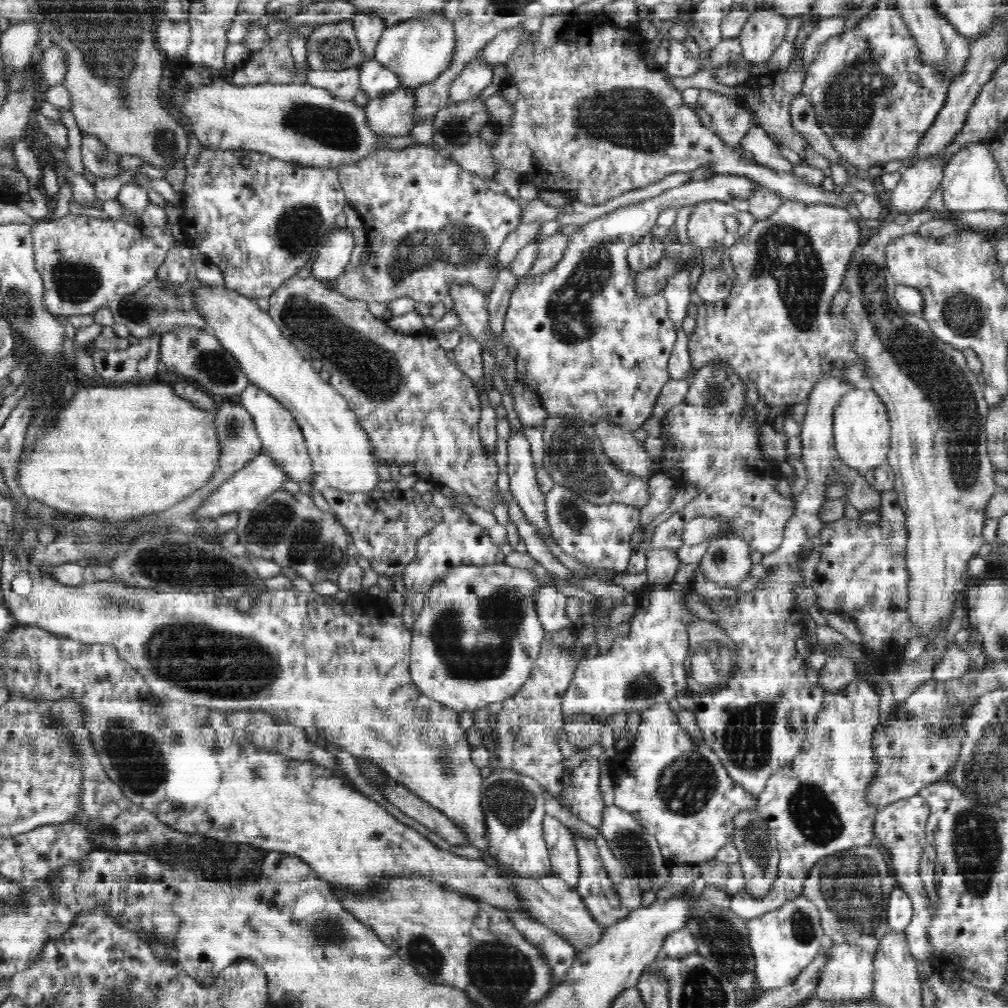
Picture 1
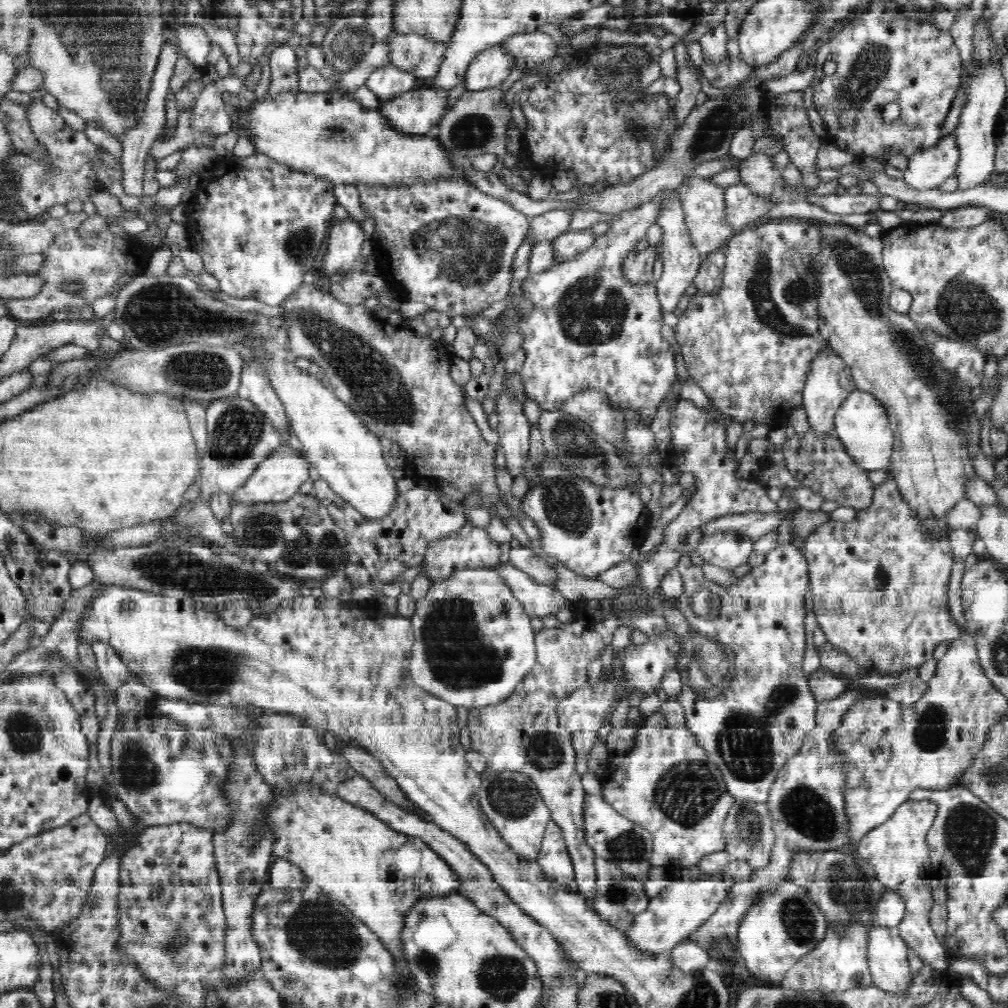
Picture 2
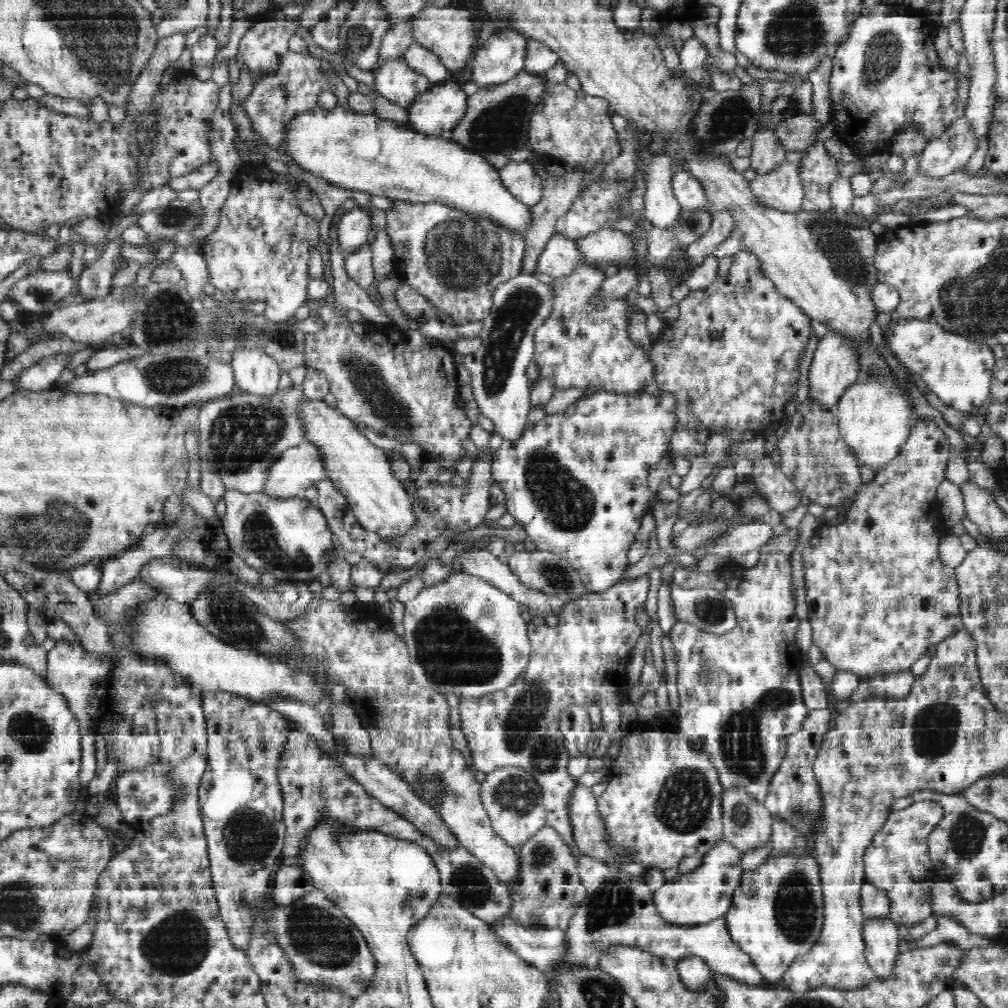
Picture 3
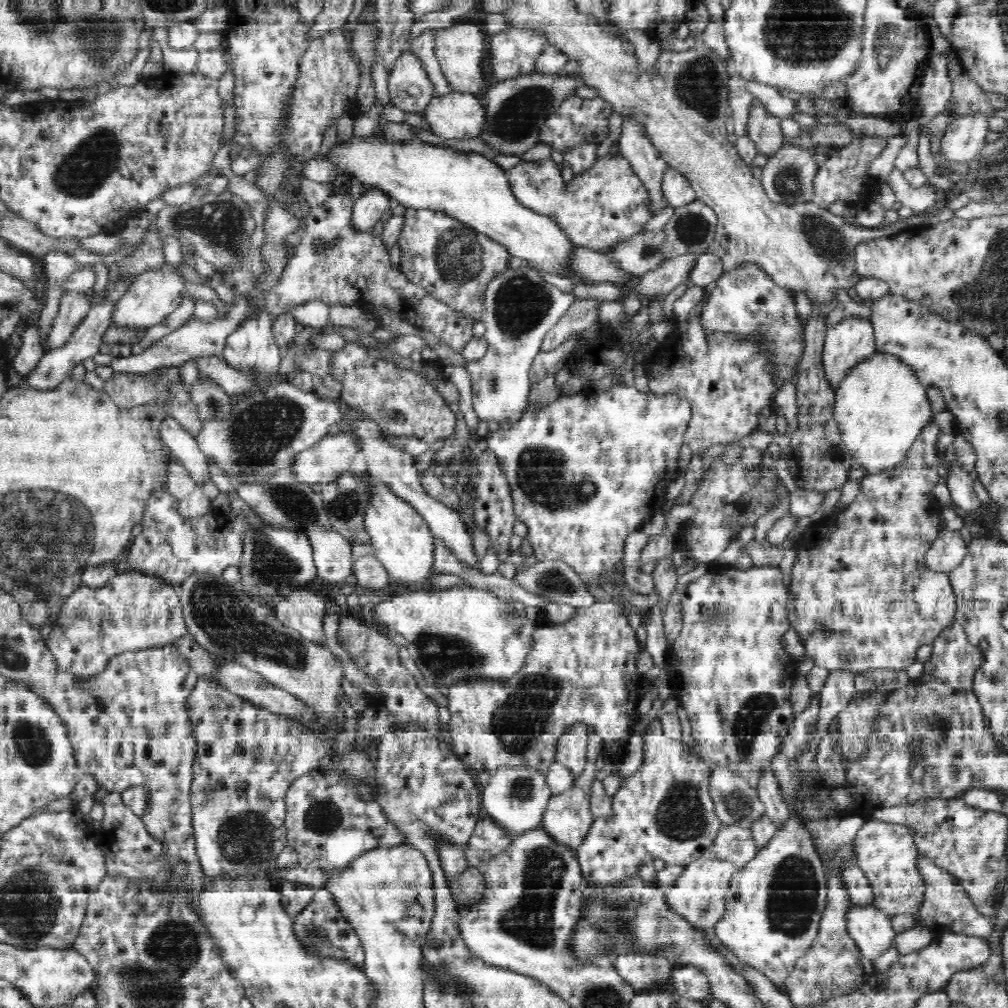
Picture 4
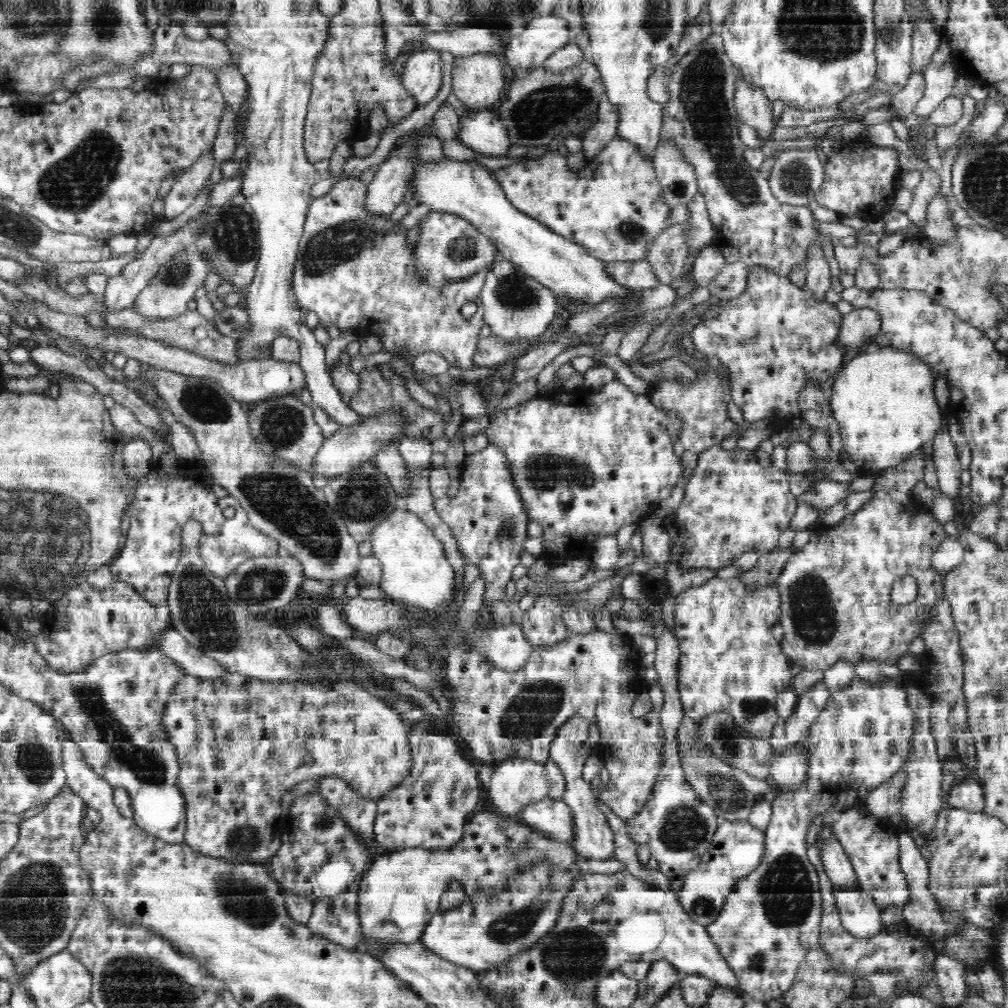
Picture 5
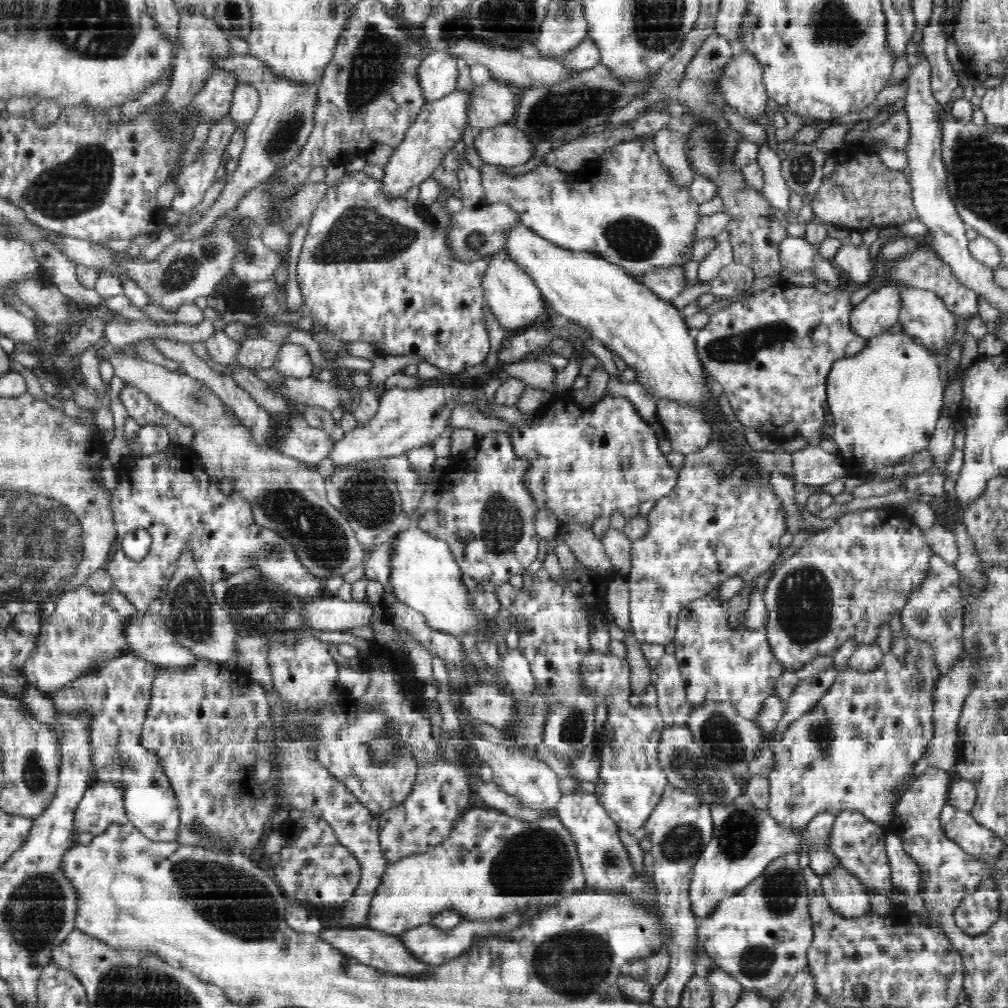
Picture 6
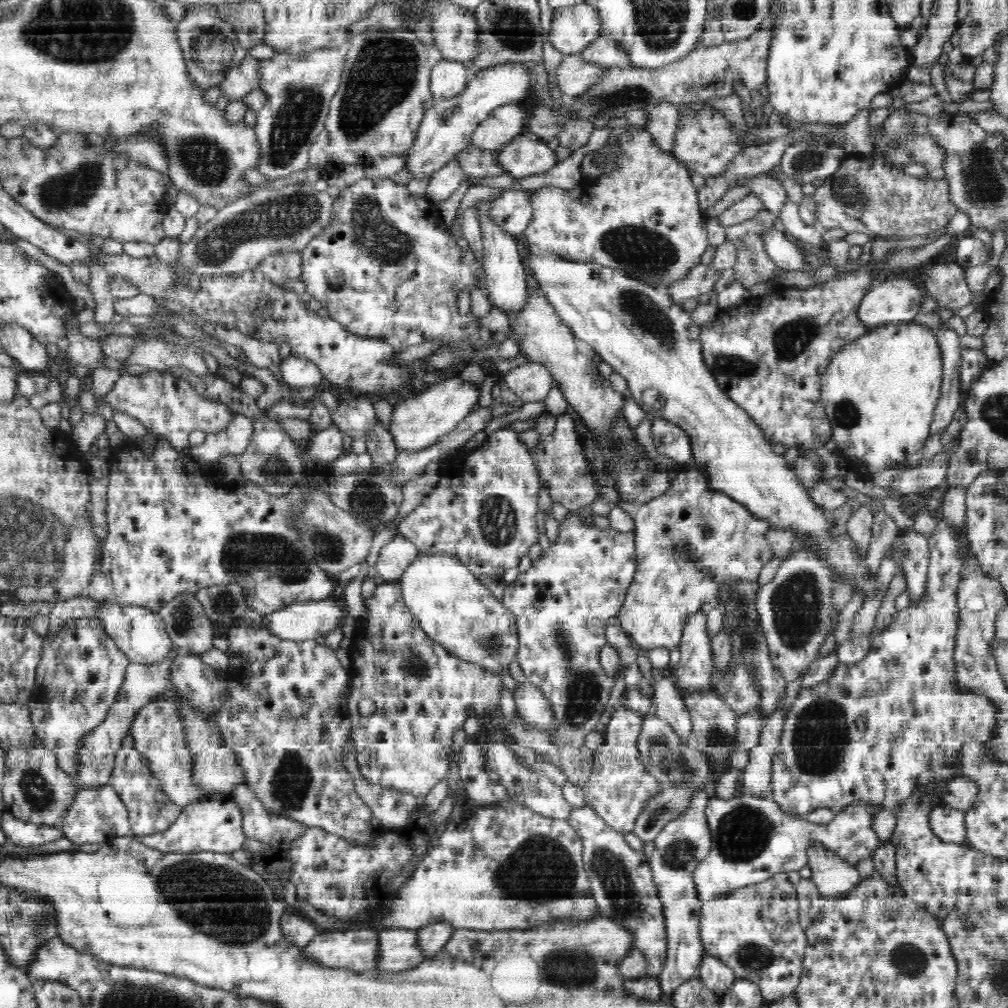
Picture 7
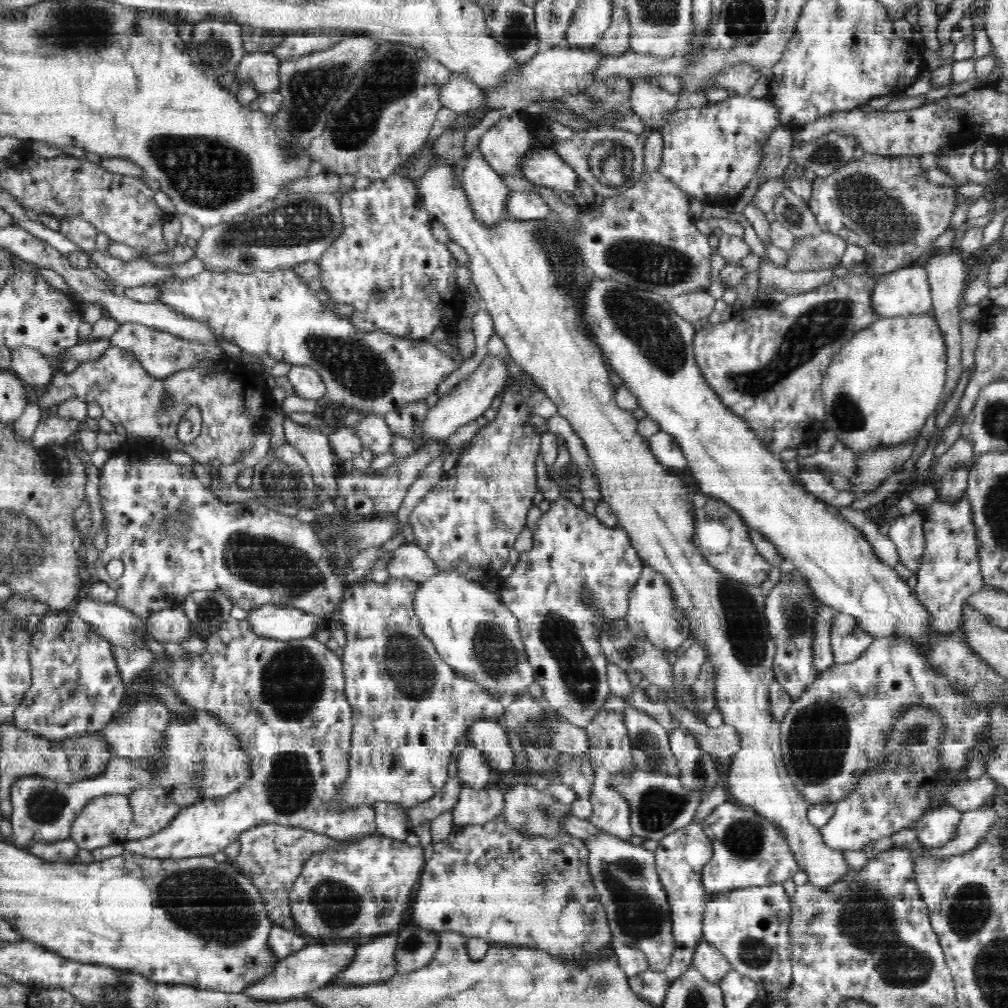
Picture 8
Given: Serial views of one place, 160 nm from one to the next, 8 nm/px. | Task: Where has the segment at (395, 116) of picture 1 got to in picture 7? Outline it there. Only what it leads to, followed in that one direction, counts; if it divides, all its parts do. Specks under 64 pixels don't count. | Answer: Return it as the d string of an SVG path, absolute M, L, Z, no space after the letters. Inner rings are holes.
M530 134L512 138L496 156L504 171L515 178L544 174L559 164L555 150L549 148L546 141Z

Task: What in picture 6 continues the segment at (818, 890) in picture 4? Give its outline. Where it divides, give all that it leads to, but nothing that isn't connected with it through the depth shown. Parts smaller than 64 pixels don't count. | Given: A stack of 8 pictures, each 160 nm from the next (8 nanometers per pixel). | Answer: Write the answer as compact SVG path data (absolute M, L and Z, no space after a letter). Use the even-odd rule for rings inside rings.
M902 629L897 636L892 638L892 645L888 652L883 653L880 664L870 672L860 672L854 669L846 669L839 672L839 676L836 677L834 684L832 684L827 694L823 696L823 699L815 706L815 710L802 716L799 720L796 720L792 726L788 727L784 736L780 740L769 743L773 752L773 765L770 769L769 780L769 803L767 806L768 814L772 816L774 822L784 826L785 830L789 832L795 832L802 836L806 832L806 826L815 818L816 815L830 812L830 814L840 814L842 811L858 811L862 812L870 822L873 822L877 828L881 829L883 835L888 834L889 831L895 827L895 809L898 806L901 796L896 793L896 788L900 786L902 780L906 780L912 772L914 772L914 766L916 762L924 756L926 752L926 746L928 742L932 740L934 736L934 684L937 683L938 678L941 676L941 672L937 670L936 664L933 662L933 650L932 646L922 640L917 640L910 636L910 634ZM798 851L778 855L756 880L752 880L744 890L724 899L714 912L697 924L698 940L707 955L715 960L716 968L732 975L743 990L762 995L771 1001L778 1000L791 986L796 974L806 968L807 950L813 939L810 896L807 893L803 869L798 864L799 856Z

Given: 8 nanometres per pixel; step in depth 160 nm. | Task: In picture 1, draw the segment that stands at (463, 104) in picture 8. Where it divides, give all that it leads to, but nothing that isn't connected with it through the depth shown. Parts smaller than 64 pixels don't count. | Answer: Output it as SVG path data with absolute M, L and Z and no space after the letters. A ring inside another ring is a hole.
M375 58L366 59L360 63L361 89L369 100L373 100L401 88L396 74L380 64Z

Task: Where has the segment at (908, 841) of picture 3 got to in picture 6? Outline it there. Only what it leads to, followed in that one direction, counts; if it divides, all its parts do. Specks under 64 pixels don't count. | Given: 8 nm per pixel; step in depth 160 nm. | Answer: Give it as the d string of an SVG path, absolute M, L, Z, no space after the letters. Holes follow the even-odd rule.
M842 811L836 815L832 830L829 832L828 850L848 869L849 874L860 879L868 892L890 895L893 891L890 864L887 861L886 844L881 829L870 822L862 812Z

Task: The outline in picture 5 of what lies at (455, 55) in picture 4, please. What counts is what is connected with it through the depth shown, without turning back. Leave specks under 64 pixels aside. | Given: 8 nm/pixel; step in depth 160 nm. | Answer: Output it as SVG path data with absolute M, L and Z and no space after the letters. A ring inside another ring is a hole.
M487 51L462 57L464 60L452 72L454 94L468 110L491 112L505 92L506 80L500 60Z

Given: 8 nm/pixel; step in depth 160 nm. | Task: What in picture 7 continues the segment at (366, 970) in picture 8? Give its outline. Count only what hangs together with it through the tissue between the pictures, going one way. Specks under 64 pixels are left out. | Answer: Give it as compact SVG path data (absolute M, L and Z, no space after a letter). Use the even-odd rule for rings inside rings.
M405 928L384 929L380 936L380 972L400 972L428 960L417 945L416 929Z

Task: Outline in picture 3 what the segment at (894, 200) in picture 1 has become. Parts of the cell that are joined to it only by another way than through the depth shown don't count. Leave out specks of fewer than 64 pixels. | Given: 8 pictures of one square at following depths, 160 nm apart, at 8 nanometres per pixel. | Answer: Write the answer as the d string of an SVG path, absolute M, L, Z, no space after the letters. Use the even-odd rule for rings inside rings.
M966 118L954 120L942 136L922 147L919 170L927 177L962 171L977 150L973 126Z

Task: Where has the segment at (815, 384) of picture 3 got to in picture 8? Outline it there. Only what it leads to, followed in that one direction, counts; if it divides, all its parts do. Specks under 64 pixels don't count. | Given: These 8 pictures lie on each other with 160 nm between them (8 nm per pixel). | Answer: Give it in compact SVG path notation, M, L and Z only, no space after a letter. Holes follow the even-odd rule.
M916 262L908 267L902 267L894 272L881 275L871 293L870 306L873 314L880 315L880 318L886 319L932 313L931 288L922 262Z

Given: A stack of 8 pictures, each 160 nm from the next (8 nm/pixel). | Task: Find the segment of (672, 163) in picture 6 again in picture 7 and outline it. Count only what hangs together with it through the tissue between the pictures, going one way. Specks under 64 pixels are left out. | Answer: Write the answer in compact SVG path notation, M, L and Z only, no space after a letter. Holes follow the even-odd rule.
M665 101L660 104L648 104L646 115L648 115L648 122L645 130L654 137L659 148L670 153L674 148L674 137L682 112L677 105Z

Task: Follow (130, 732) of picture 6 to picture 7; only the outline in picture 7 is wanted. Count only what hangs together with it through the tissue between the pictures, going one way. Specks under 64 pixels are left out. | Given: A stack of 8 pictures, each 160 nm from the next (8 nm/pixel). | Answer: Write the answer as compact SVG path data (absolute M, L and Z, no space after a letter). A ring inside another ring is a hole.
M130 730L115 756L115 764L108 784L114 787L129 812L131 829L136 836L148 836L167 831L174 823L182 808L176 806L163 791L158 777L151 772L150 763L134 747Z

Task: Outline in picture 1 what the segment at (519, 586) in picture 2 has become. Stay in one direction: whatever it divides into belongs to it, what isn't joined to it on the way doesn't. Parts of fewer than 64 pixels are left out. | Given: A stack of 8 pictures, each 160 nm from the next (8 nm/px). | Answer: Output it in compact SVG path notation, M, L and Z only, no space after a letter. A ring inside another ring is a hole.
M544 585L537 599L539 622L548 633L555 633L562 629L572 629L575 626L566 616L567 597L559 592L555 586Z

